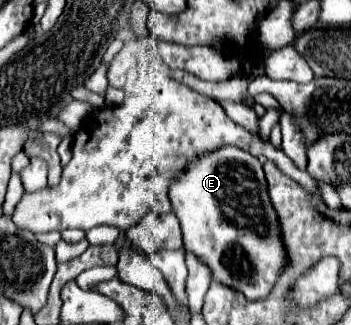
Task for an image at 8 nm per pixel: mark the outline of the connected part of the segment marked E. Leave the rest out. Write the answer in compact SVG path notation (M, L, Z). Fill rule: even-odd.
M220 147L220 151L208 151L208 155L192 159L184 171L176 173L176 179L170 183L168 197L182 227L184 247L210 265L212 279L244 293L248 299L264 299L286 265L286 251L282 247L280 225L276 221L274 207L268 199L260 161L240 147Z

